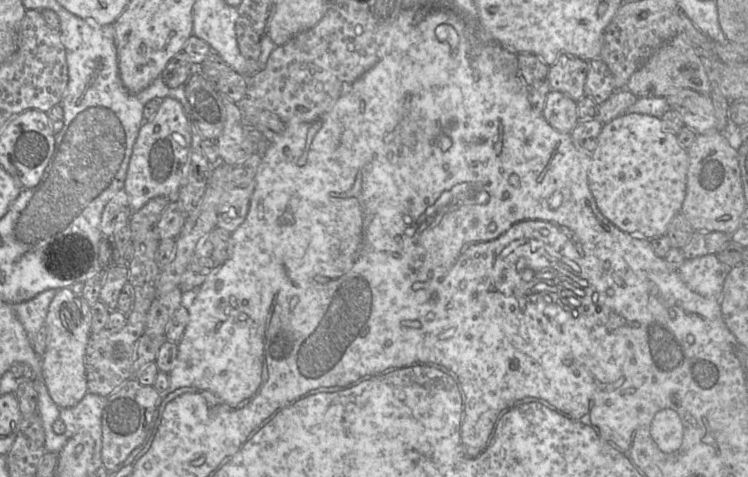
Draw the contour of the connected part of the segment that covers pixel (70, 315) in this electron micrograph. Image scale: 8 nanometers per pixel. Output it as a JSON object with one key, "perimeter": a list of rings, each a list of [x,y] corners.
{"perimeter":[[[63,287],[49,305],[44,326],[47,328],[47,345],[41,357],[42,380],[59,408],[73,407],[88,393],[85,354],[92,333],[91,306],[82,295]]]}

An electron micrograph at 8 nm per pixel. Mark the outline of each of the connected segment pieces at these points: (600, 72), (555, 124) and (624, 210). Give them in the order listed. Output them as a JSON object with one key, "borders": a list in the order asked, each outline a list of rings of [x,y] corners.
{"borders":[[[[600,58],[588,61],[584,95],[599,105],[615,91],[614,79],[608,66]]],[[[549,89],[542,116],[555,130],[570,133],[578,122],[576,102],[563,92]]],[[[624,113],[607,123],[603,123],[602,125],[601,131],[597,138],[597,145],[591,154],[591,162],[588,170],[588,187],[596,208],[615,228],[633,237],[651,239],[660,235],[666,235],[670,221],[676,214],[680,212],[680,208],[686,193],[687,169],[687,150],[678,142],[676,135],[665,128],[661,118],[640,113]]]]}

